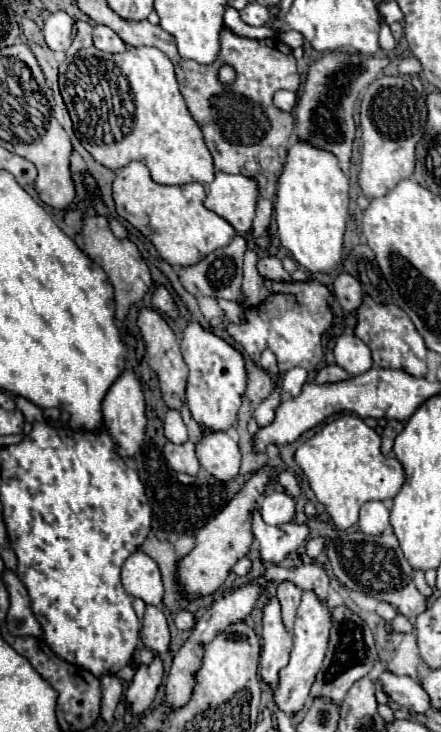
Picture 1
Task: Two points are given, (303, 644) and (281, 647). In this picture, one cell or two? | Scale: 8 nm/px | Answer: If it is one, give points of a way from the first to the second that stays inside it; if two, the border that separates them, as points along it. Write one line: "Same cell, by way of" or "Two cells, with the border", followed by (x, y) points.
Two cells, with the border (272, 688), (278, 683), (279, 671), (284, 666), (287, 666), (289, 662), (290, 654), (294, 647), (292, 632)

